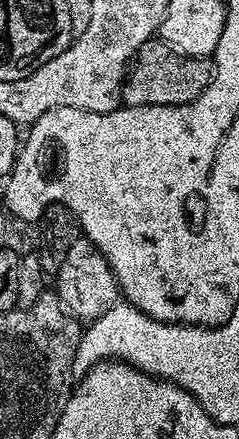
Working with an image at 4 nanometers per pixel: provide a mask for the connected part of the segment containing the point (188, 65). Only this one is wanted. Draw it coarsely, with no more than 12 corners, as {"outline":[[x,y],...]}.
{"outline":[[153,36],[124,79],[126,106],[181,106],[206,92],[212,58]]}

